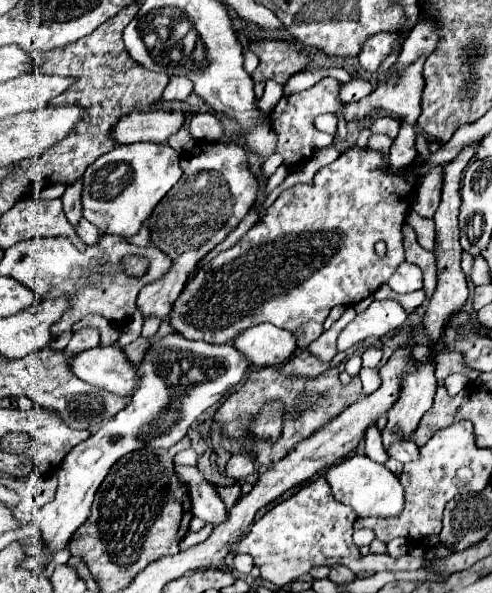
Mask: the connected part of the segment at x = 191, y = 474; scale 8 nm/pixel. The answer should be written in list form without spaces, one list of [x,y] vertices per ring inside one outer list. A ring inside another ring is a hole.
[[[174,464],[174,470],[176,470],[178,480],[188,484],[188,494],[192,498],[192,514],[214,526],[222,524],[222,520],[226,520],[228,510],[224,502],[220,500],[216,488],[204,478],[198,466]]]

